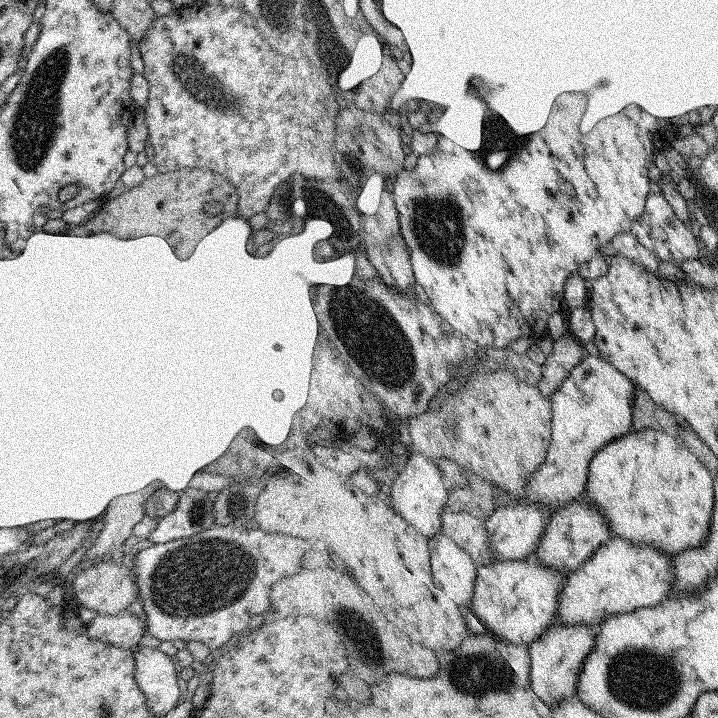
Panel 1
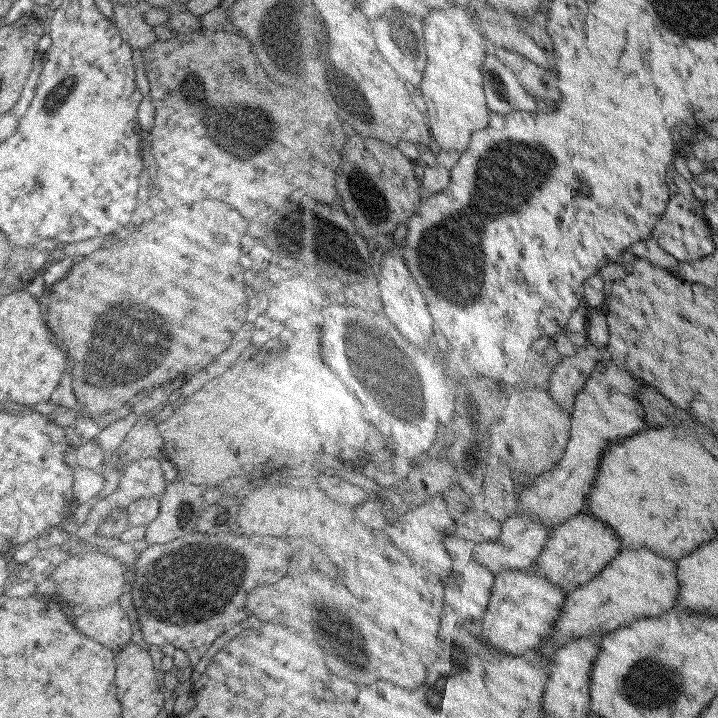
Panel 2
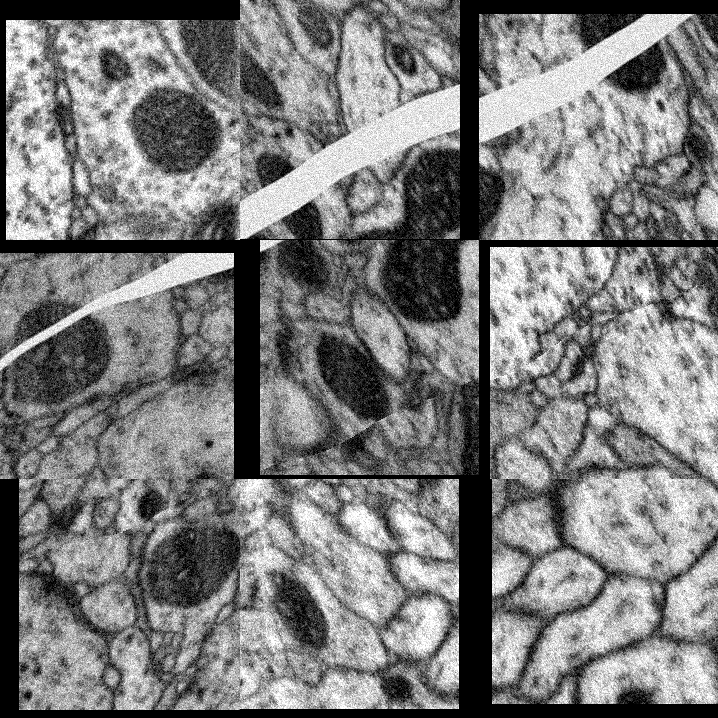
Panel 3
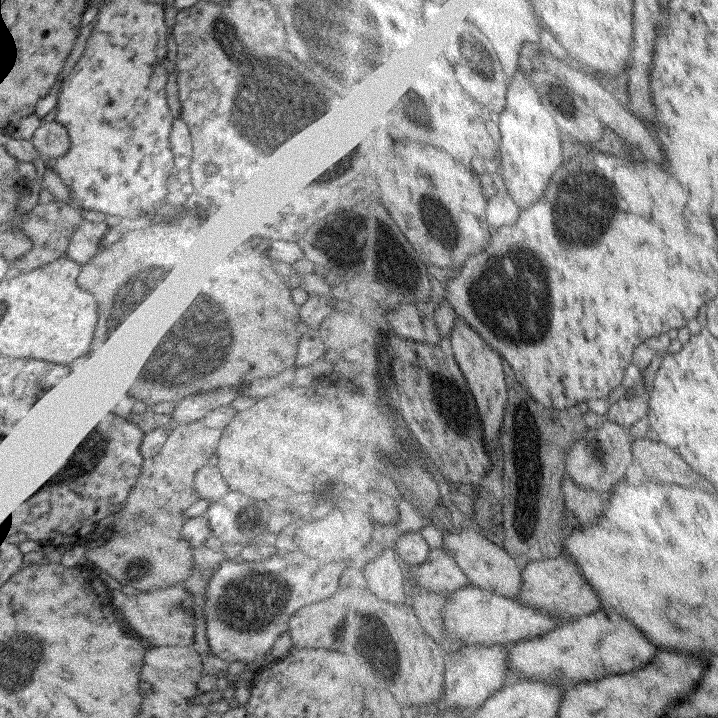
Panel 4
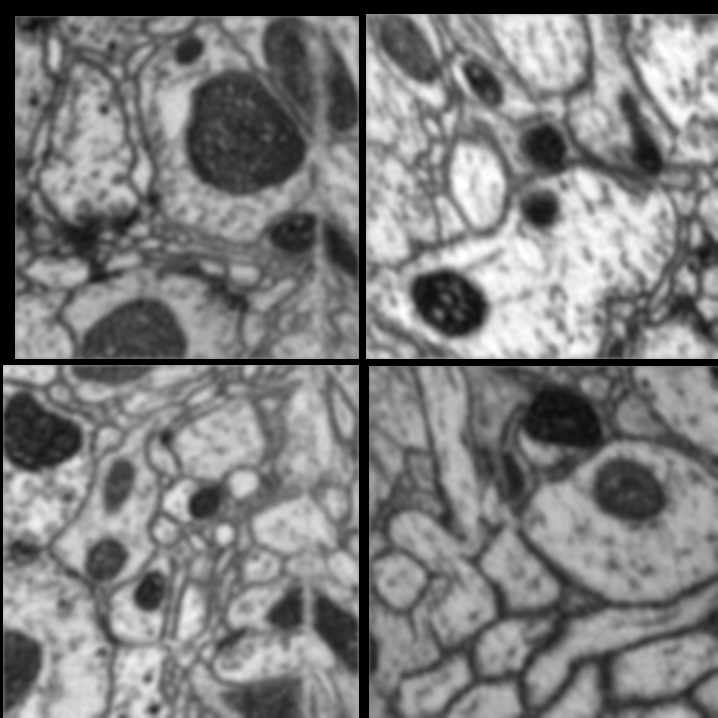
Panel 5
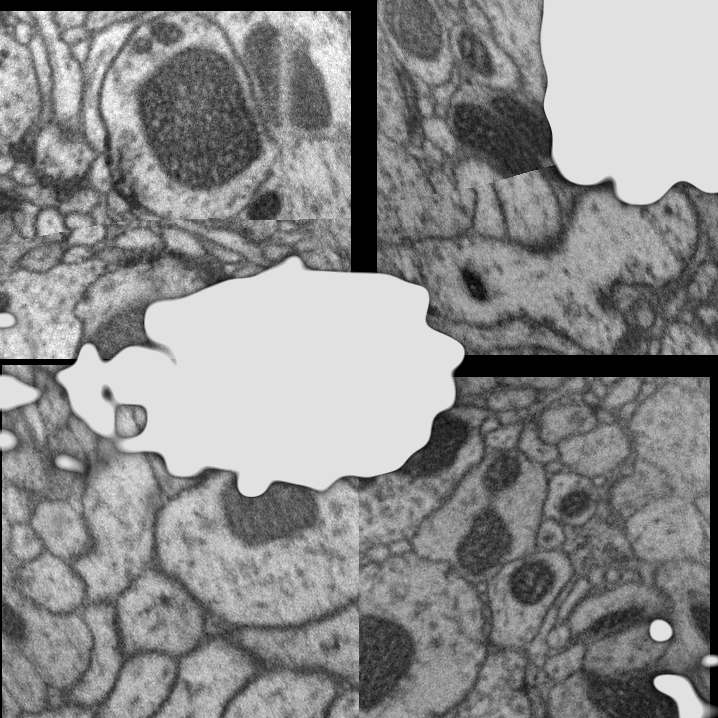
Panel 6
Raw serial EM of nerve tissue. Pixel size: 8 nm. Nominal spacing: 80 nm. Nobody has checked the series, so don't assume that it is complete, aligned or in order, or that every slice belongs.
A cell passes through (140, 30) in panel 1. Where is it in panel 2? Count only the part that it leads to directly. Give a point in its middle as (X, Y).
(128, 23)

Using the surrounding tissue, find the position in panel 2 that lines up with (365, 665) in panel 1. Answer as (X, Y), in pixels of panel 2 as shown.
(350, 670)

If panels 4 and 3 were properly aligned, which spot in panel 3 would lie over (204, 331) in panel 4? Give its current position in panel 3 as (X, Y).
(81, 344)

